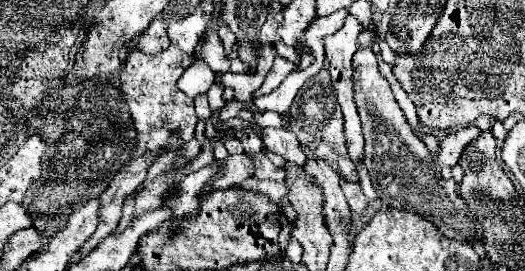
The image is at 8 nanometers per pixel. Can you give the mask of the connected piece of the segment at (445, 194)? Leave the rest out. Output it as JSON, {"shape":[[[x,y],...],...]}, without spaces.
{"shape":[[[365,47],[353,59],[355,79],[355,105],[361,115],[365,135],[365,165],[369,169],[373,187],[383,203],[397,209],[407,209],[429,219],[441,233],[451,235],[465,243],[477,243],[479,219],[473,217],[473,207],[461,199],[461,189],[455,181],[445,181],[439,167],[433,163],[425,143],[413,135],[387,79],[377,71],[375,53]]]}

